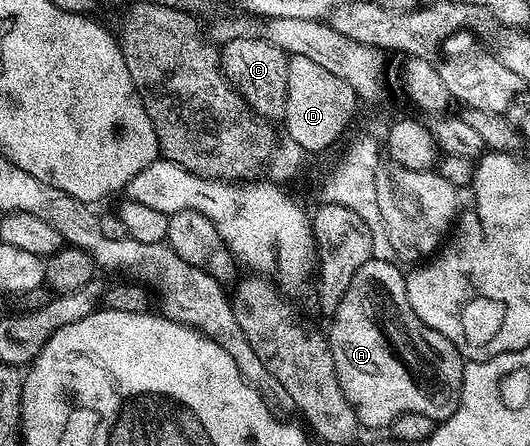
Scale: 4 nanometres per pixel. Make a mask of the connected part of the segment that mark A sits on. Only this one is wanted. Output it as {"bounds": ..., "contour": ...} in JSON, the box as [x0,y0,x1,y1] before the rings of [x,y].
{"bounds":[329,258,464,429],"contour":[[[373,258],[364,262],[329,317],[336,378],[363,429],[385,429],[400,414],[428,414],[441,422],[456,411],[462,393],[464,357],[444,334],[416,318],[408,302],[406,277],[398,267]]]}

